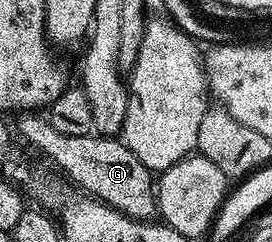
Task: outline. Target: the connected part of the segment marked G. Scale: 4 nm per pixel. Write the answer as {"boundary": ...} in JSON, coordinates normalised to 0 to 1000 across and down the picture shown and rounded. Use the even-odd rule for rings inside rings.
{"boundary":[[[132,459],[77,463],[70,483],[77,558],[125,612],[165,632],[210,682],[202,694],[283,781],[320,798],[327,814],[386,831],[404,855],[419,855],[438,880],[463,884],[467,897],[493,901],[496,913],[537,913],[577,893],[563,702],[544,698],[537,674],[522,674],[522,657],[507,657],[507,640],[493,640],[493,624],[478,624],[478,607],[456,599],[452,579],[364,558],[228,558],[228,541],[202,533],[199,508],[184,508],[173,479]]]}

